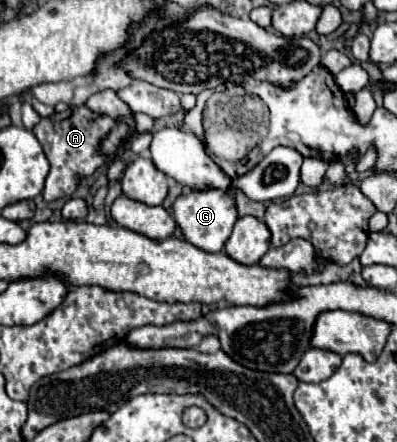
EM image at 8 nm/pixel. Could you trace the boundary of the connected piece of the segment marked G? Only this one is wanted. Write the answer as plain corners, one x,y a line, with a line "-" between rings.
215,189
215,191
189,191
183,193
181,197
177,197
177,201
173,203
173,219
177,221
177,225
183,231
183,237
207,251
207,253
217,253
225,247
233,225
237,221
237,209
235,209
235,199
233,199
233,189

